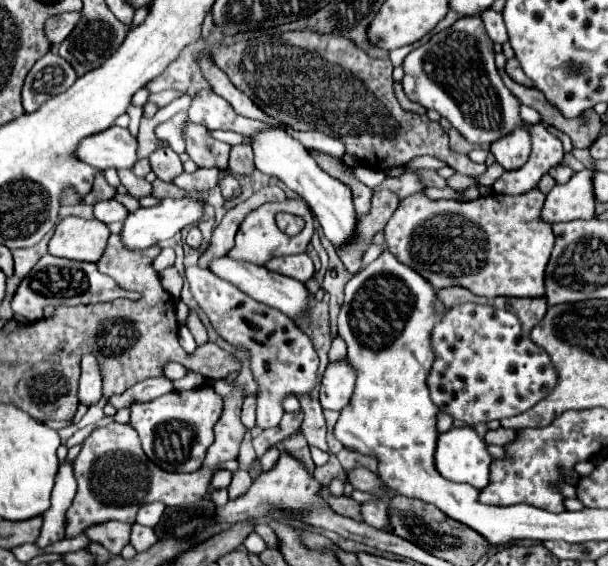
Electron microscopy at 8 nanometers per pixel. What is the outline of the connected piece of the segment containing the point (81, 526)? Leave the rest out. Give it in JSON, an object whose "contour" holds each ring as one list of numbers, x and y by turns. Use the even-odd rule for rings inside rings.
{"contour":[[217,380,213,388,223,396,225,408,215,424,215,442,207,450,207,456,203,460,201,470,193,474,173,474,165,472,149,458,145,458,145,452,141,448,137,432,131,428,131,424,117,424,111,422,105,428,97,428,85,442,79,452,79,456,73,462,75,478,77,478,77,494,73,498,73,504,69,506,65,514,65,524,67,524,67,538,79,536,87,526,107,522,107,520,119,520,133,524,139,508,147,502,163,502,165,506,181,506,181,504,193,504,201,500,211,486,213,474,219,470,221,462,233,460,239,454,241,440,247,432,247,428,239,420,239,410,241,410,241,390,233,388,231,384]]}

